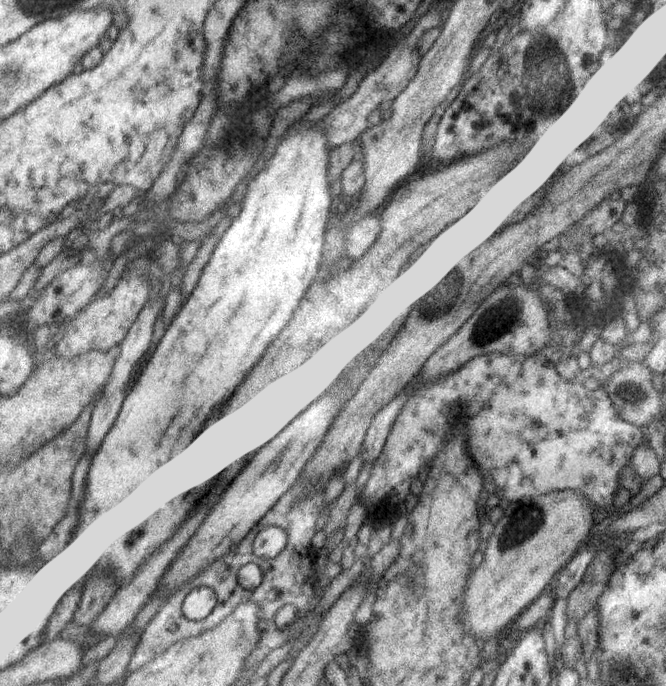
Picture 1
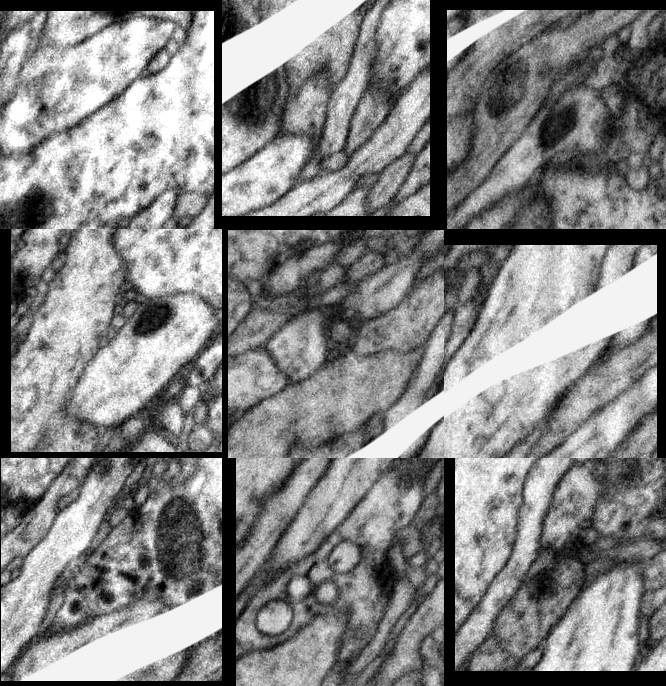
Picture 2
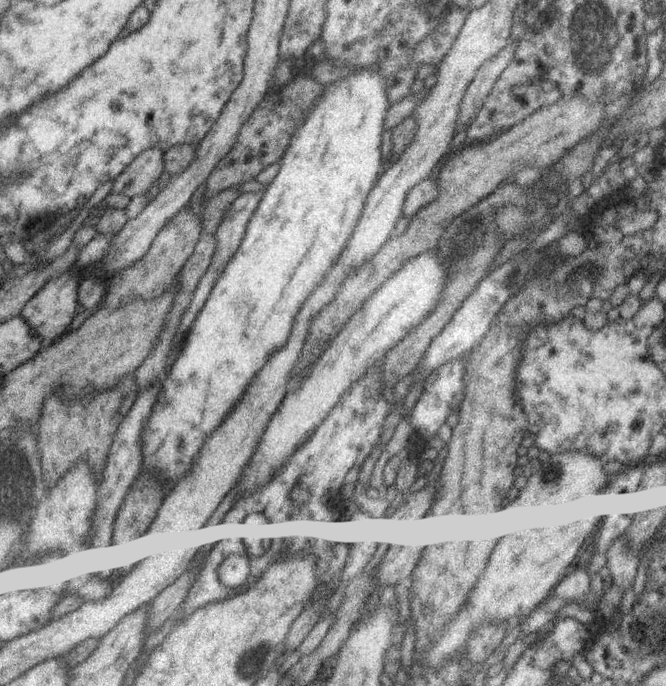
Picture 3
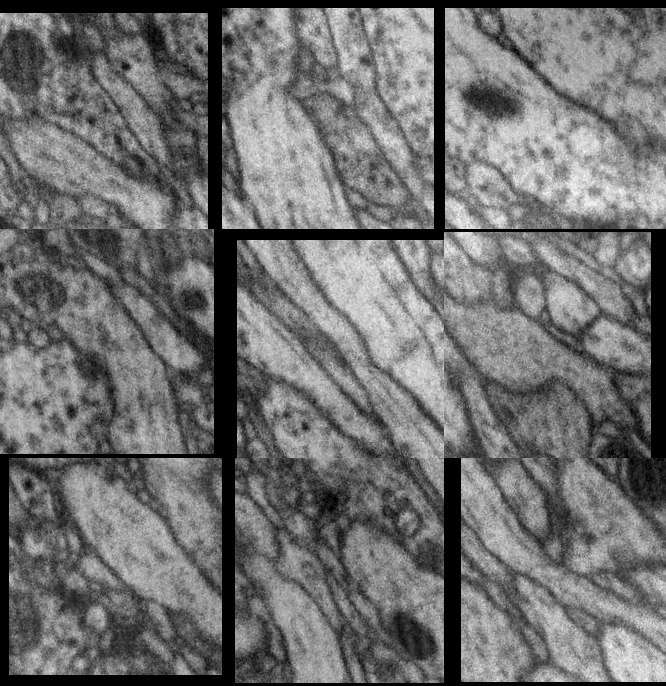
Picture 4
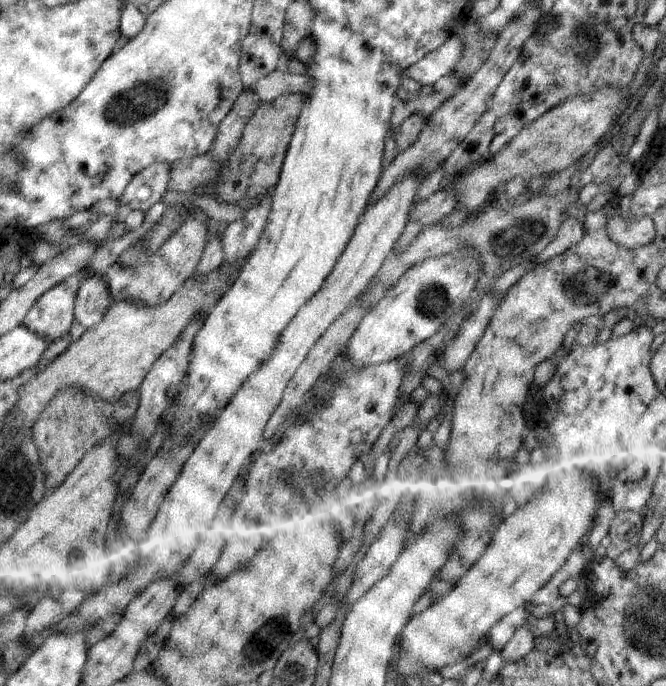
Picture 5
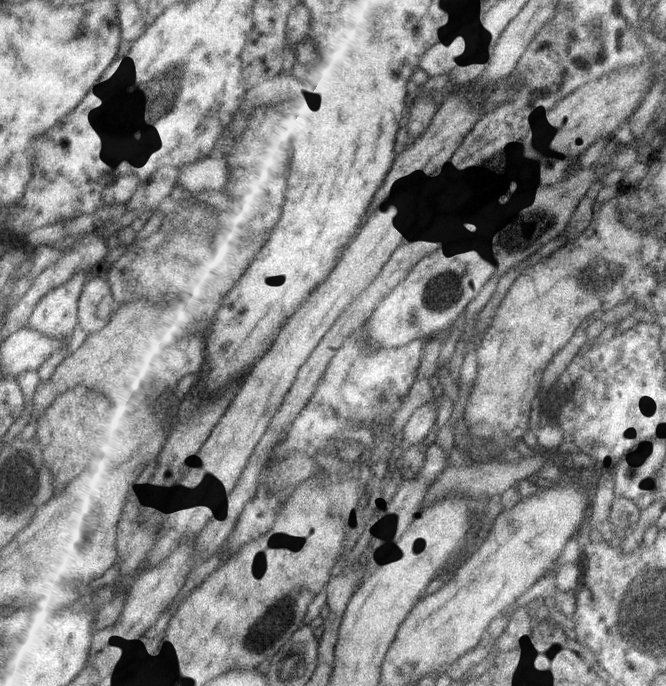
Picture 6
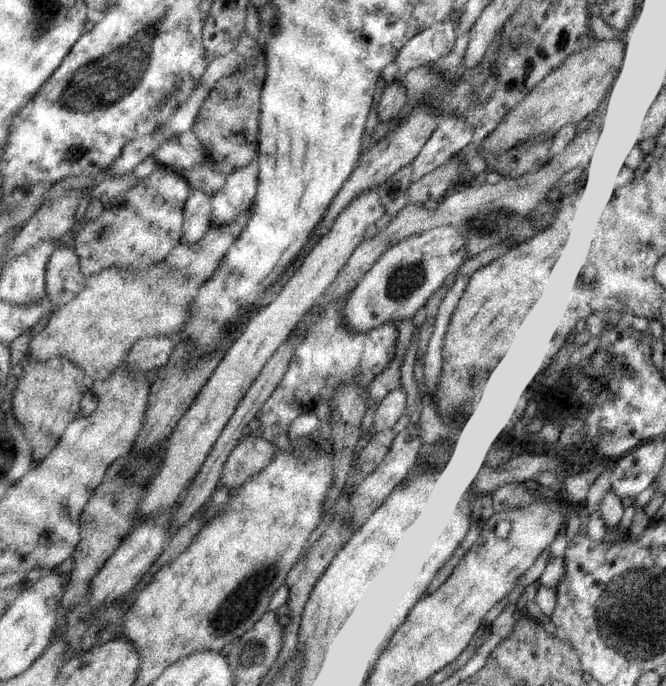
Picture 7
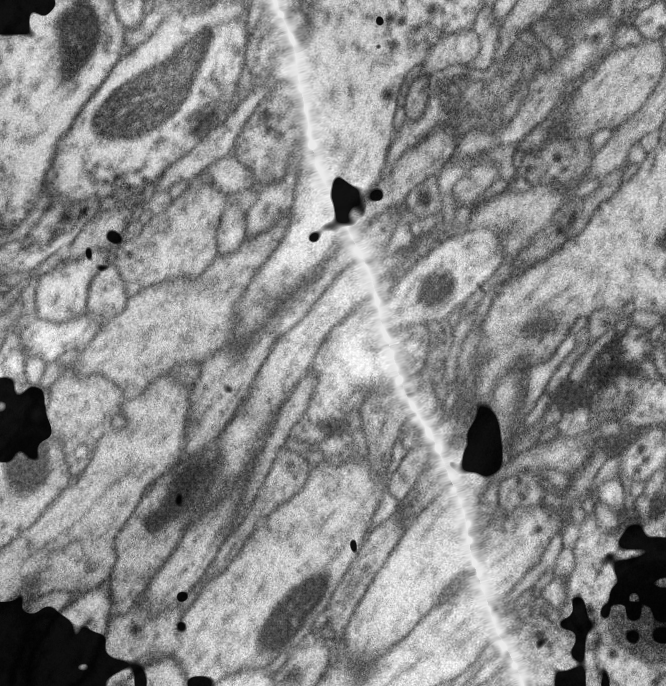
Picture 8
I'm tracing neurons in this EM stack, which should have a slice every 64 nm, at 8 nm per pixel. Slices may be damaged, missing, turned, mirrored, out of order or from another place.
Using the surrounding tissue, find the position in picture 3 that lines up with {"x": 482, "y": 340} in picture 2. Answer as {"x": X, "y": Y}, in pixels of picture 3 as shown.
{"x": 242, "y": 269}

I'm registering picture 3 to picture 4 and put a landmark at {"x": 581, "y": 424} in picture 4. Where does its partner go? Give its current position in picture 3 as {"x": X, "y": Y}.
{"x": 47, "y": 417}

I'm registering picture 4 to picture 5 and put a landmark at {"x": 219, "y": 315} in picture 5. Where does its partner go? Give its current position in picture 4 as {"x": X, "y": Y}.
{"x": 431, "y": 317}

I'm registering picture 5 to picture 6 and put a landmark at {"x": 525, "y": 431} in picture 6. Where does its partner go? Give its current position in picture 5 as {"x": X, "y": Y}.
{"x": 515, "y": 440}

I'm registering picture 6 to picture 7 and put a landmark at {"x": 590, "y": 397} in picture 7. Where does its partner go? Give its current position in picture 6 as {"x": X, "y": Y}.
{"x": 595, "y": 390}

